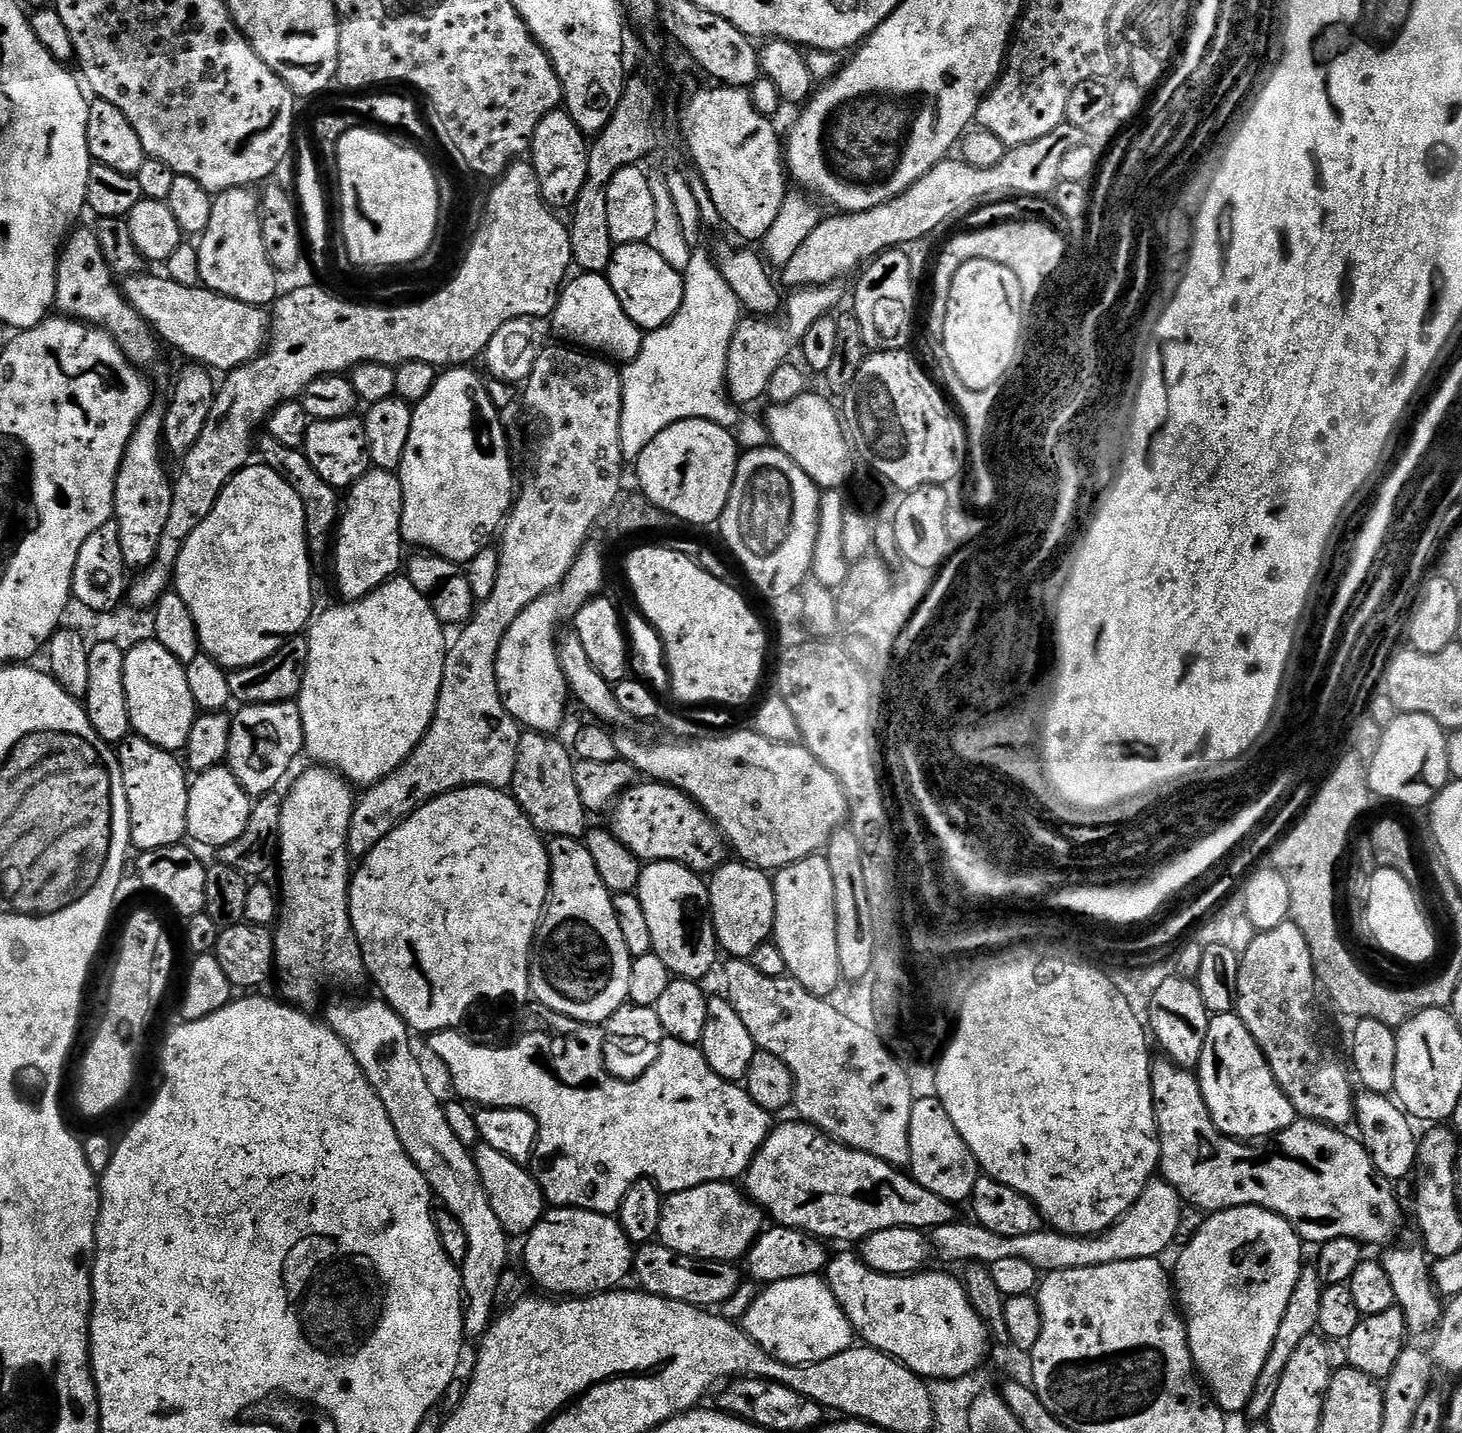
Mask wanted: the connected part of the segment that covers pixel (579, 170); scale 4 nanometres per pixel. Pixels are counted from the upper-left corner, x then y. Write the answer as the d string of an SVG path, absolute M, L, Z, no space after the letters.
M567 111L551 112L546 114L546 118L542 118L542 122L538 122L538 130L534 130L530 149L530 163L536 171L542 198L549 208L571 209L582 190L582 182L586 182L589 147L584 132L576 125L574 118L568 116Z

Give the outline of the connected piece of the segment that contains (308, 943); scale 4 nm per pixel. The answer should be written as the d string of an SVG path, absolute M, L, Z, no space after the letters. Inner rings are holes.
M323 766L311 767L293 782L288 796L283 797L278 856L280 852L280 884L284 887L284 898L282 894L282 911L274 928L274 968L278 980L280 976L284 983L283 999L304 1010L319 1002L319 992L327 986L328 980L332 984L360 984L366 980L362 950L354 934L348 905L348 891L354 875L354 860L348 855L348 835L357 797L352 796L353 785L339 772Z

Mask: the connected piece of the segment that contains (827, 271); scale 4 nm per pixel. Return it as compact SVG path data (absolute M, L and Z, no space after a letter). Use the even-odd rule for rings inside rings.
M1062 123L1046 138L1038 138L1029 144L1018 144L1009 147L1004 153L1002 162L990 170L978 170L959 158L949 158L938 162L938 166L931 168L923 178L910 190L906 190L898 198L886 202L877 208L871 208L865 212L854 212L851 214L832 214L829 218L821 219L820 225L798 246L794 258L786 262L782 269L784 276L783 287L788 290L797 288L821 288L823 284L834 284L843 281L843 276L848 276L852 271L855 273L865 262L871 262L882 253L889 250L900 250L905 246L911 246L916 240L923 240L931 237L931 232L936 232L955 212L964 212L971 204L984 200L987 196L1044 196L1052 194L1056 185L1061 181L1059 171L1065 155L1075 147L1082 147L1086 144L1085 129L1078 126L1070 126Z

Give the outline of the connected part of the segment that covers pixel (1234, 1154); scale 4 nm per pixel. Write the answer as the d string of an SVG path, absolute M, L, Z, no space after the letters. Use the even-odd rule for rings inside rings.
M1167 1058L1157 1059L1152 1065L1152 1097L1160 1131L1158 1172L1162 1179L1174 1186L1174 1190L1178 1190L1185 1205L1211 1214L1253 1204L1278 1214L1296 1231L1301 1241L1313 1246L1338 1238L1350 1238L1362 1246L1388 1246L1395 1241L1392 1239L1400 1232L1400 1204L1392 1193L1393 1185L1376 1169L1372 1156L1355 1135L1347 1136L1347 1131L1330 1124L1298 1118L1286 1126L1286 1130L1263 1142L1241 1142L1226 1137L1212 1125L1212 1115L1208 1113L1199 1079L1189 1069L1178 1068Z

